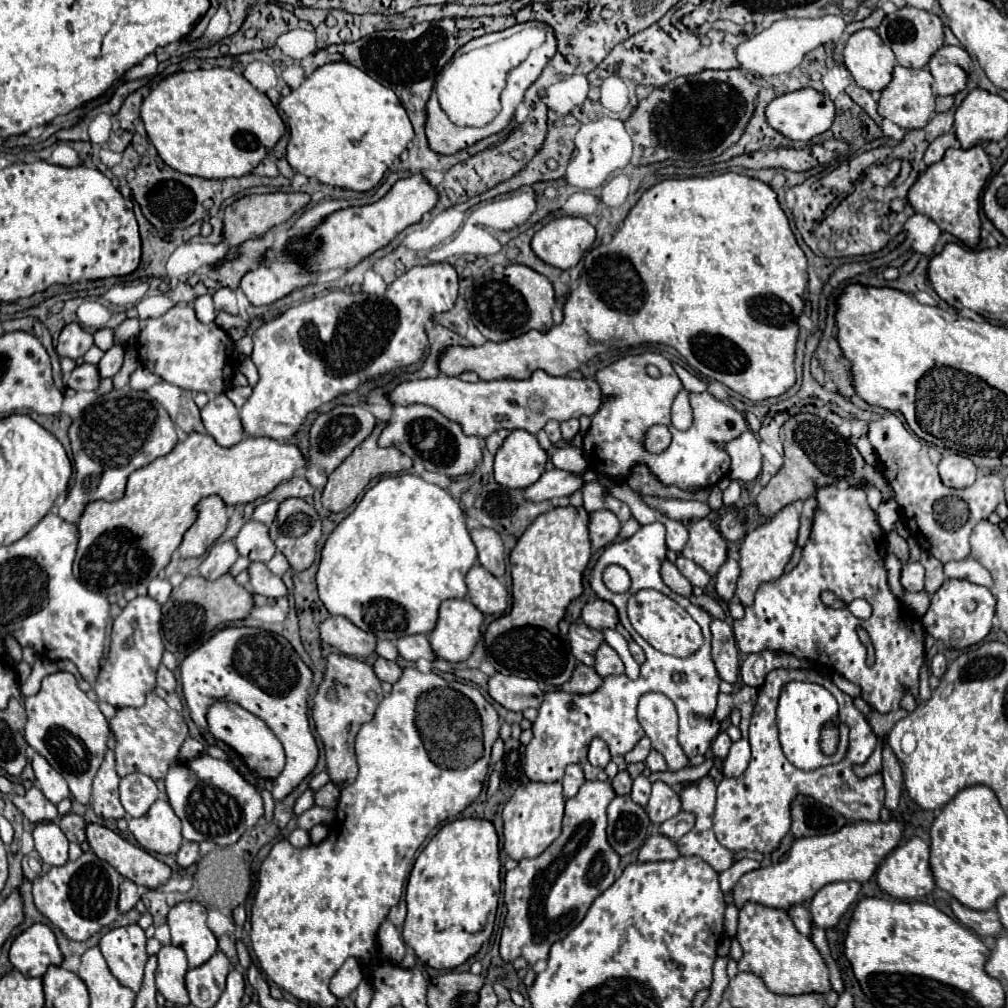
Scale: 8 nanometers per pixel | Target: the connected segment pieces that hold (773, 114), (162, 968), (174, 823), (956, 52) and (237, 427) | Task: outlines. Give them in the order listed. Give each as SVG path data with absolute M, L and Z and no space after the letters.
M803 88L803 90L789 92L789 94L783 94L783 96L777 96L775 100L771 100L771 104L765 110L765 116L767 116L769 126L775 128L785 138L809 142L811 138L815 138L831 128L833 118L835 118L835 106L821 92L817 92L813 88Z
M163 946L159 956L159 966L157 966L157 990L165 996L165 1000L179 1004L179 1006L189 1006L189 996L185 988L185 974L189 970L187 956L181 948L177 946Z
M157 800L141 818L129 820L129 832L135 840L155 854L175 854L181 848L181 820L165 800Z
M959 46L939 48L929 62L929 72L935 78L935 84L933 84L935 94L953 96L961 92L967 84L969 64L971 64L971 58L963 48Z
M219 394L209 400L209 404L201 410L201 418L207 428L207 434L211 434L221 446L233 446L245 436L239 410L225 394Z

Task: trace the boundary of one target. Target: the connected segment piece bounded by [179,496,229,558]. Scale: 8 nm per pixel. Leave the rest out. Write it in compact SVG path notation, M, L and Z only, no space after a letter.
M209 496L197 504L197 520L185 532L183 542L179 546L181 558L199 558L203 556L211 544L225 532L227 526L227 506L219 496Z

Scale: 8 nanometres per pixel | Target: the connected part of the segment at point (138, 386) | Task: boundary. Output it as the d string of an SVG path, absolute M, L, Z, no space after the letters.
M135 370L131 374L131 380L129 380L129 384L131 384L133 390L149 390L157 382L161 382L161 378L155 376L155 374L151 374L149 370Z

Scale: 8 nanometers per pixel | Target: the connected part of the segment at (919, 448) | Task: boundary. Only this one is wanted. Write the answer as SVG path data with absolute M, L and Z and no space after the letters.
M887 414L887 416L879 418L879 420L869 422L869 442L871 442L871 446L873 446L875 454L877 454L879 470L883 470L887 482L893 488L893 500L897 502L897 506L901 510L901 520L909 528L911 536L915 540L919 540L919 544L925 550L929 550L941 562L965 560L969 556L969 534L971 534L971 530L975 528L977 522L987 520L989 514L995 512L997 504L1005 500L1003 480L997 478L995 474L985 474L985 476L979 476L965 490L947 488L939 478L937 466L929 460L927 444L923 444L913 432L909 432L909 428L905 428L903 420L897 418L895 414Z

